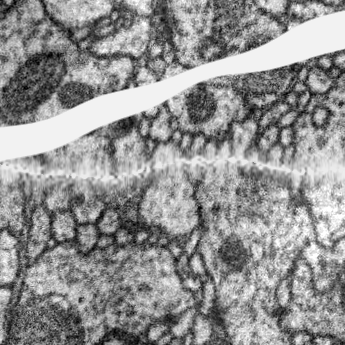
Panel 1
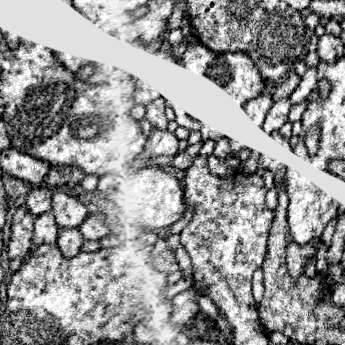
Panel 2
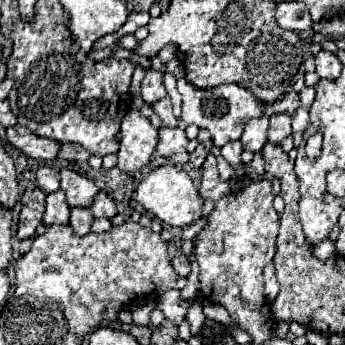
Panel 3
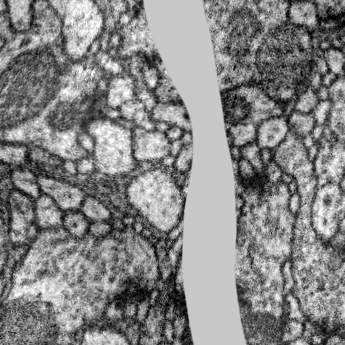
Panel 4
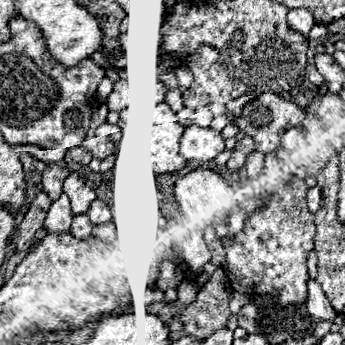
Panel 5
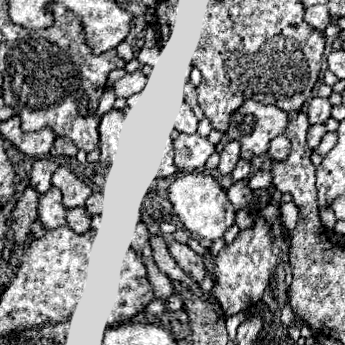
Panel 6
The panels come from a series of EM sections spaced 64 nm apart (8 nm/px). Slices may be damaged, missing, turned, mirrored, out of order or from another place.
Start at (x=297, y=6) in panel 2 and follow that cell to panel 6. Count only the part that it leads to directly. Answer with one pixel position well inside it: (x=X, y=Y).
(x=318, y=17)

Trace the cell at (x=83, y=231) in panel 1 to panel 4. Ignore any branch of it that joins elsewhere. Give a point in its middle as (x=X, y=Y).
(x=75, y=224)

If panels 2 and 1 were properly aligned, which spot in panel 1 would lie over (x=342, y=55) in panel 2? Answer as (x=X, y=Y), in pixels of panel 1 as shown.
(x=334, y=85)

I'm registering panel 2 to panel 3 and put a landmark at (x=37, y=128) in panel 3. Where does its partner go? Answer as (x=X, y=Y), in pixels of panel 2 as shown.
(x=32, y=149)

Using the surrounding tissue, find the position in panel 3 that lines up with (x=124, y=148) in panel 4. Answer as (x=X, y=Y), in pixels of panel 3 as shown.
(x=148, y=144)

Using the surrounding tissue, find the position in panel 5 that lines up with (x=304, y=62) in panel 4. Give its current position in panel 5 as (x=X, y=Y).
(x=297, y=71)

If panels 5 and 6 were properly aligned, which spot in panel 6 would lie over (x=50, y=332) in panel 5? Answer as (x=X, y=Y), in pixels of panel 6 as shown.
(x=47, y=333)

